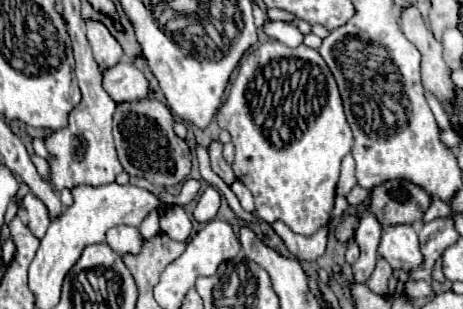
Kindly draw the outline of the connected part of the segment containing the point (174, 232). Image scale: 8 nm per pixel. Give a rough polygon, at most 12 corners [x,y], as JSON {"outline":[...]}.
{"outline":[[180,206],[160,210],[160,230],[184,242],[192,222]]}

